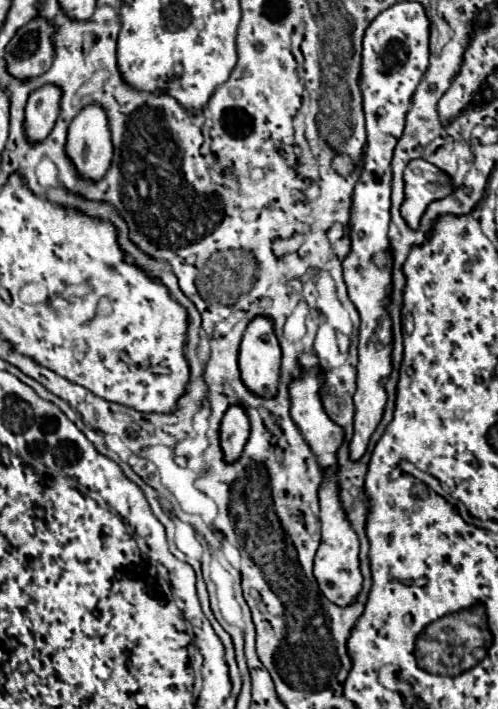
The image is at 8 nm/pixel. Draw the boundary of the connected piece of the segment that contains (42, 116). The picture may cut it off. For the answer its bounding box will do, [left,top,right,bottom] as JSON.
[23,84,61,144]

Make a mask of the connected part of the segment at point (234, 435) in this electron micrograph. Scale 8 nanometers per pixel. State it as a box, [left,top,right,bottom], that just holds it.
[219,406,249,464]

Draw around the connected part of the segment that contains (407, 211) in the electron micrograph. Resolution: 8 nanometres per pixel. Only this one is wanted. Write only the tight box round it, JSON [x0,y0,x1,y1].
[401,158,449,230]

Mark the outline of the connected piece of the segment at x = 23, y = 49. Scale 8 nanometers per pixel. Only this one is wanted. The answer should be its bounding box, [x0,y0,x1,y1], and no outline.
[5,18,55,80]

